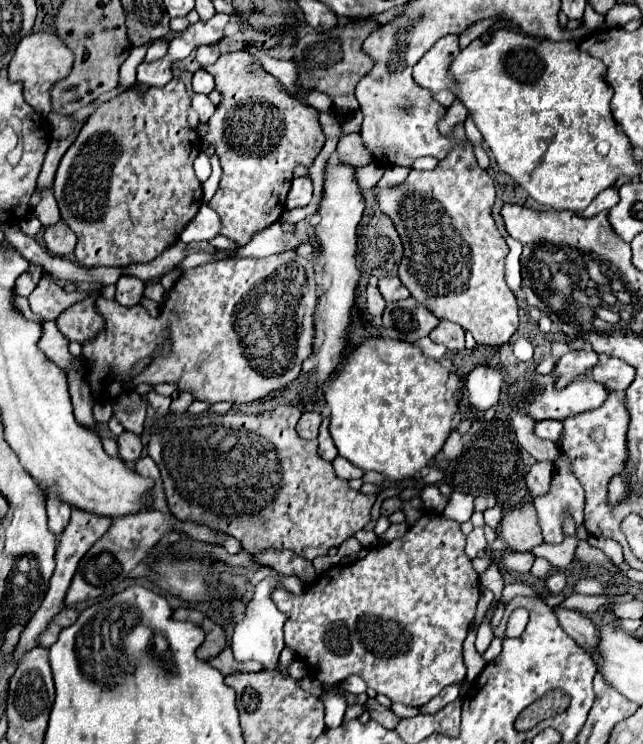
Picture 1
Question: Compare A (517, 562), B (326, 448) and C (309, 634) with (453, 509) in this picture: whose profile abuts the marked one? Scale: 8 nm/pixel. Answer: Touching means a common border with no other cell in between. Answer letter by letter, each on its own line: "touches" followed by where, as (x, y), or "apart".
A: apart
B: apart
C: touches (450, 517)

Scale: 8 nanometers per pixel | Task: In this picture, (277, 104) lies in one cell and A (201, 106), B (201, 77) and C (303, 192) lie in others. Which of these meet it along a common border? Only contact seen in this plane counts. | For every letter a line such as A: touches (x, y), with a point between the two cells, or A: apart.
A: touches (212, 114)
B: touches (210, 75)
C: touches (287, 193)

